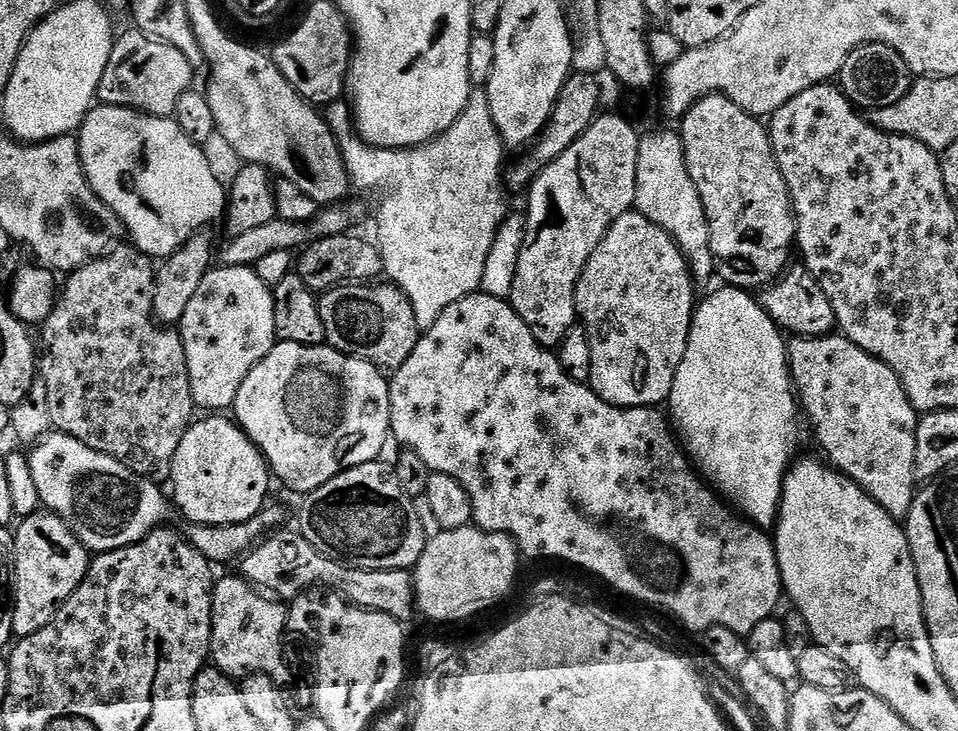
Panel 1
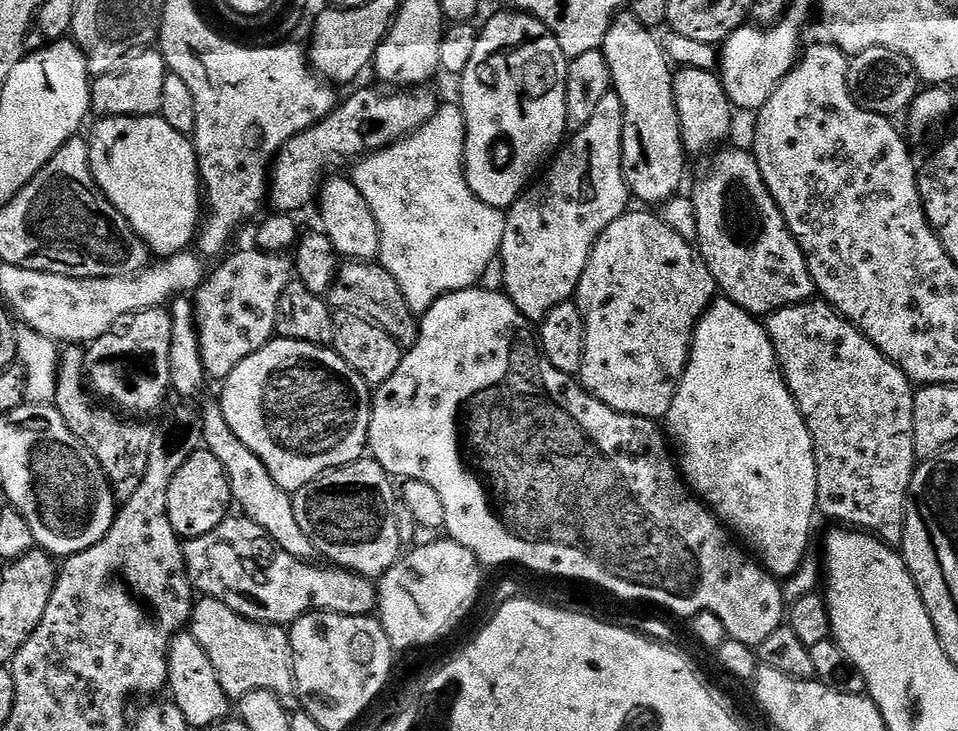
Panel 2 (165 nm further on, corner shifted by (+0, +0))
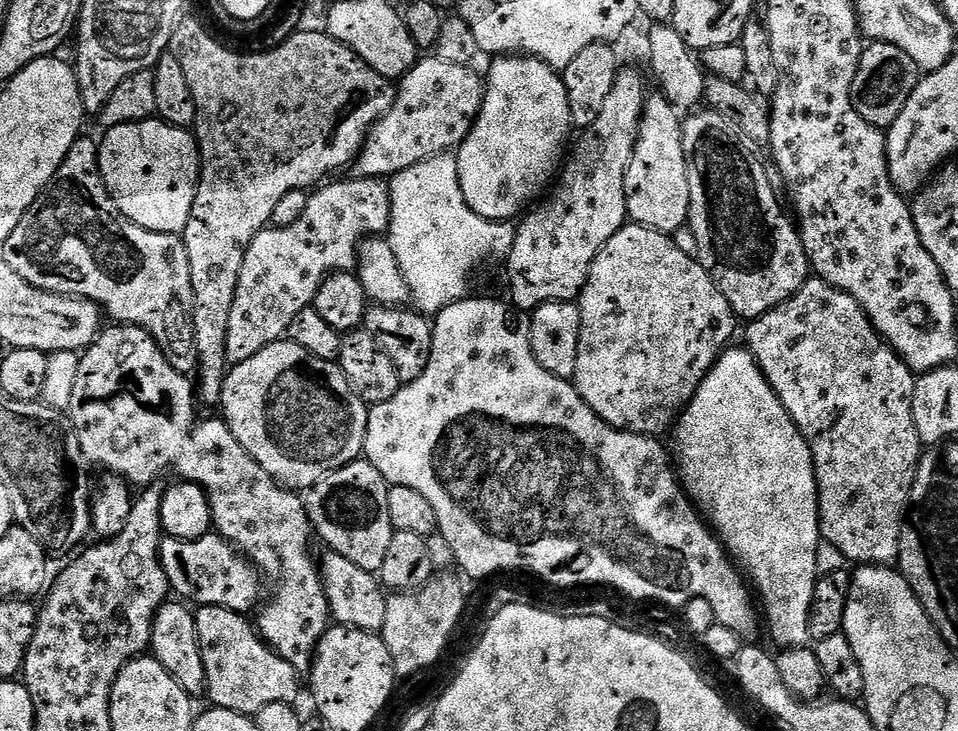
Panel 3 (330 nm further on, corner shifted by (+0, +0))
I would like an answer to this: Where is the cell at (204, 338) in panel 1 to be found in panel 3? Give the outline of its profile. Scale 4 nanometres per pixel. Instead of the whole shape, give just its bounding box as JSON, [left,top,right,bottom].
[224,178,392,365]

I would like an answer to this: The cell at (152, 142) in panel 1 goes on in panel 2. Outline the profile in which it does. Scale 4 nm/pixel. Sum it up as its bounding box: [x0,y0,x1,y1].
[87,114,202,258]

